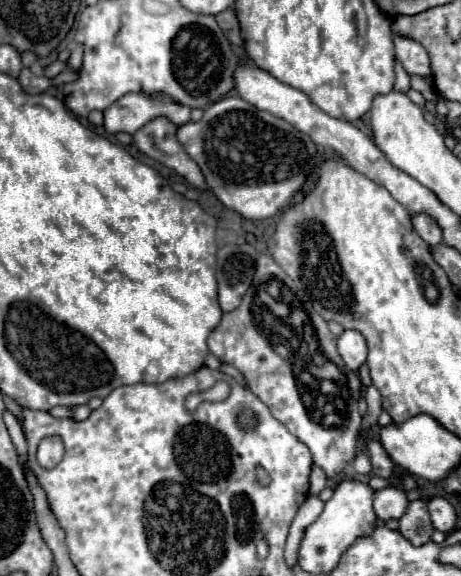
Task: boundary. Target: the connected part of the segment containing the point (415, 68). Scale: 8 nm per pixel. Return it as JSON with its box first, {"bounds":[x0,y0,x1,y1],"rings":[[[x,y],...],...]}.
{"bounds":[394,33,432,77],"rings":[[[396,33],[394,35],[394,47],[396,47],[396,57],[400,59],[400,63],[404,65],[408,75],[420,75],[420,77],[432,75],[428,53],[418,41]]]}

